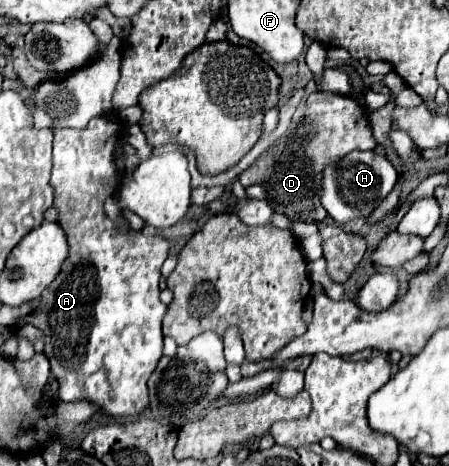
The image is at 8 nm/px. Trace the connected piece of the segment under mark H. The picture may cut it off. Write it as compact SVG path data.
M352 151L344 155L342 161L338 159L324 167L322 207L338 223L346 223L358 217L366 219L382 203L382 199L392 191L396 179L398 179L398 173L394 165L386 159L386 155L380 155L376 151Z

